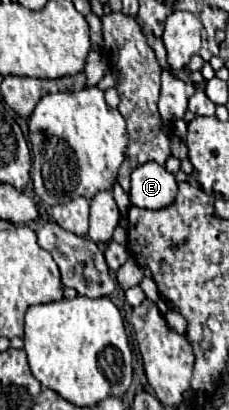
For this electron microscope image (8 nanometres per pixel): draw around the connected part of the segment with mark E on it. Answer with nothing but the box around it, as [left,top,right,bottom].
[129,162,177,210]

